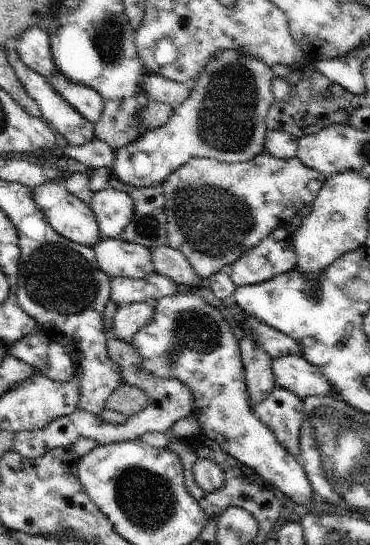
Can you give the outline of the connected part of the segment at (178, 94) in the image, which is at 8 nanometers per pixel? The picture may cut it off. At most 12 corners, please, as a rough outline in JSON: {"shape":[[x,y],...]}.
{"shape":[[156,74],[143,82],[152,101],[173,109],[186,102],[193,81],[179,83]]}

